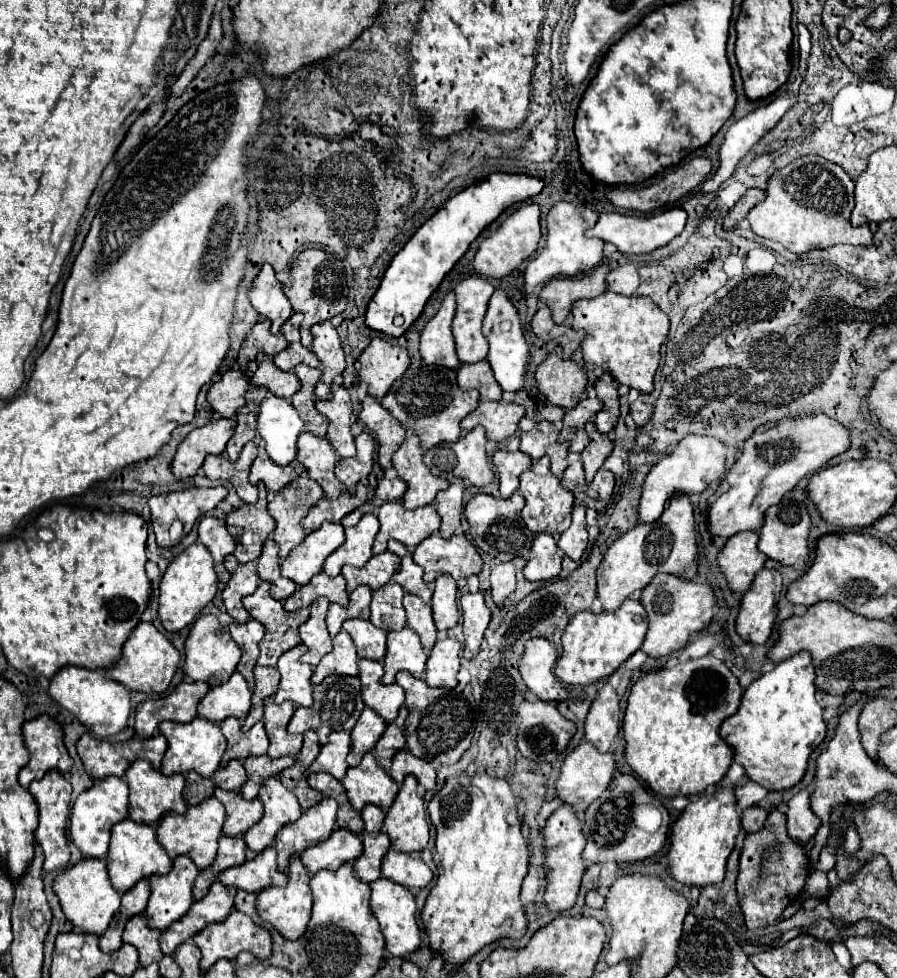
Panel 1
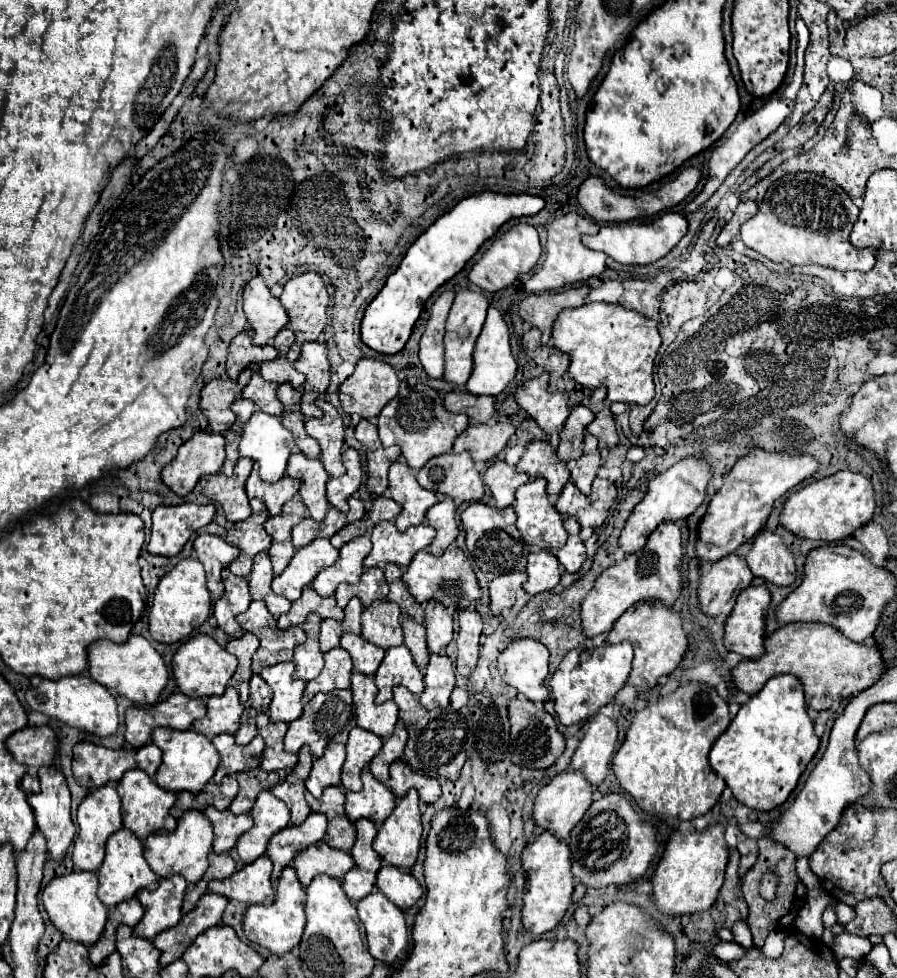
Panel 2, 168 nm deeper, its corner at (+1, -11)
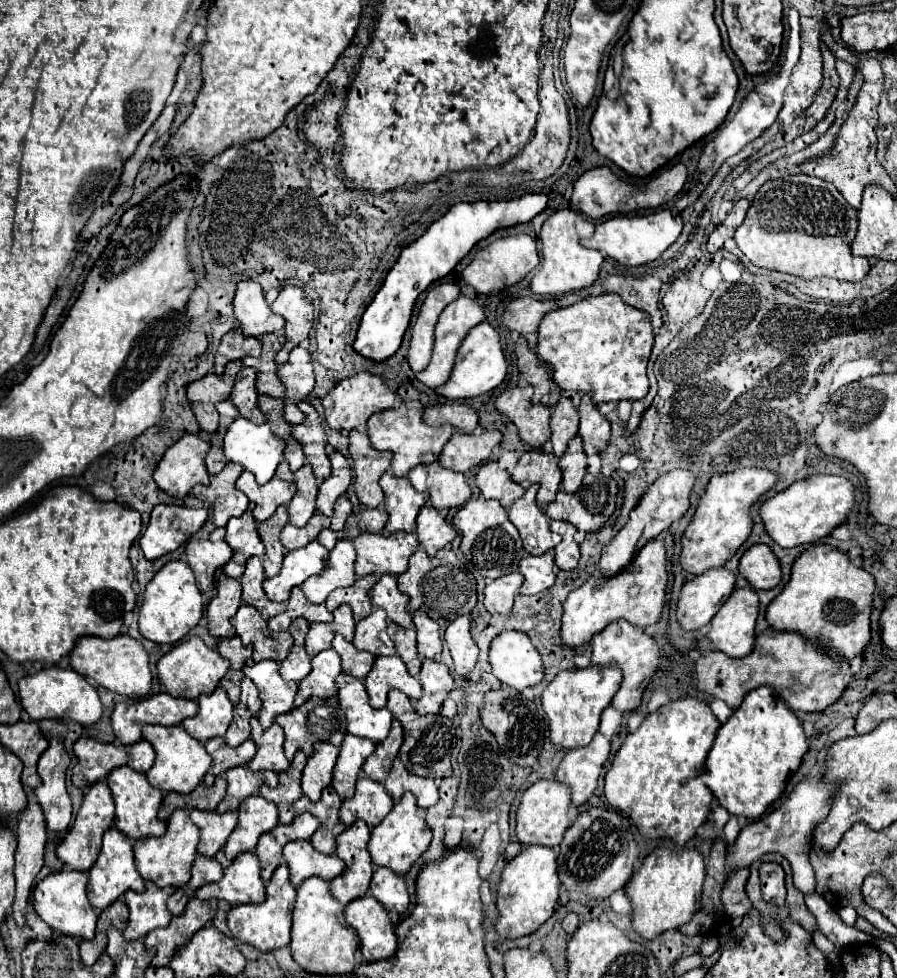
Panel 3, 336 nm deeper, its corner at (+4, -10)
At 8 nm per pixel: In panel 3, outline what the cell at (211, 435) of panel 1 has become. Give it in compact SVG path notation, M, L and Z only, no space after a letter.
M183 435L173 443L161 457L153 481L169 497L185 497L195 485L209 485L209 475L205 469L205 453L209 443L199 439L199 435Z

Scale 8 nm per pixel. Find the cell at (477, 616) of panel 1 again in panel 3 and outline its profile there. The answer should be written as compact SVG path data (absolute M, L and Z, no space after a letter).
M457 617L447 629L445 629L445 641L451 651L453 663L455 663L455 673L457 675L467 675L473 671L479 655L479 647L475 645L471 633L471 623L469 617Z

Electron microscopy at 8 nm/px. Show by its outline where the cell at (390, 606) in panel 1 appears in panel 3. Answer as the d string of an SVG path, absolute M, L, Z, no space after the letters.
M375 609L375 611L371 611L371 615L367 615L365 619L361 619L357 623L353 645L359 651L367 651L375 657L395 655L393 641L389 639L385 629L387 629L387 615L385 615L385 611Z

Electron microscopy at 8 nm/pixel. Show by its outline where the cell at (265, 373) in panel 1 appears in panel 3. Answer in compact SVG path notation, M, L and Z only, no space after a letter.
M243 367L237 373L235 387L231 391L231 403L237 407L239 415L253 419L253 423L265 423L265 415L257 407L257 389L255 389L255 369Z

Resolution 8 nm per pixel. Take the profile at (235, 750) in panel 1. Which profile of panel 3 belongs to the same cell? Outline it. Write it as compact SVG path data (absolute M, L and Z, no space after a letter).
M223 737L209 739L205 743L205 749L213 757L213 763L211 763L211 767L209 767L207 775L205 775L205 785L211 785L217 775L223 775L231 767L247 765L253 759L255 751L257 751L257 747L255 747L255 743L251 739L247 739L239 747L229 747Z

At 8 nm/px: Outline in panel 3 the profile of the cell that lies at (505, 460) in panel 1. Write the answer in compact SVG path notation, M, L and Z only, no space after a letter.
M487 461L479 467L475 475L475 485L485 499L497 499L505 509L509 509L525 493L525 489L515 483L505 469L499 469L495 461Z

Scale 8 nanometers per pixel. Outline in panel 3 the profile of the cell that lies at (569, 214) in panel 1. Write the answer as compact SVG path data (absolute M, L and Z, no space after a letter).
M559 209L543 223L543 229L539 233L543 263L535 271L535 277L531 279L533 293L543 297L557 297L557 295L593 285L593 281L599 275L603 255L595 249L585 249L579 245L579 237L591 235L591 233L593 233L593 225L571 209Z

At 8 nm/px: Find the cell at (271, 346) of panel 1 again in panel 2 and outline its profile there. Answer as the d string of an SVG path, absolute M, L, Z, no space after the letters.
M240 332L230 348L228 348L228 360L226 360L226 370L228 370L228 376L232 380L238 380L240 372L244 368L248 368L252 362L268 362L268 360L274 360L278 354L276 354L276 348L274 346L256 346L252 342L252 336L250 332Z

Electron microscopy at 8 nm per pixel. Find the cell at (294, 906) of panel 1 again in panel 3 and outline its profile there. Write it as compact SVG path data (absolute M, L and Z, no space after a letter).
M281 863L271 881L267 883L267 897L263 903L249 903L249 905L235 905L227 915L227 925L233 937L239 941L257 947L259 951L273 951L279 947L289 945L291 933L291 909L295 905L295 887L289 883L289 869Z

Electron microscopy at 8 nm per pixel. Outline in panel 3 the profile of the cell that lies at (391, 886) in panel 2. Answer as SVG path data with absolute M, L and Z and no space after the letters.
M377 867L371 879L371 895L389 911L403 915L409 909L409 891L401 875L391 869Z

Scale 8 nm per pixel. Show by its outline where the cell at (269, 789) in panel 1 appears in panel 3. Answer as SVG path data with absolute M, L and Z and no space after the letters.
M251 795L241 801L239 823L231 831L225 843L225 857L233 861L243 851L253 851L261 833L271 831L279 823L275 803L263 799L261 795Z

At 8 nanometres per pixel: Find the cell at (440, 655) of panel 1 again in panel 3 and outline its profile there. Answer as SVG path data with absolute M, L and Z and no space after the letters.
M423 659L421 671L419 671L419 681L423 687L423 695L417 701L415 711L419 715L439 713L445 697L453 689L453 677L451 677L447 665L431 661L431 659Z

